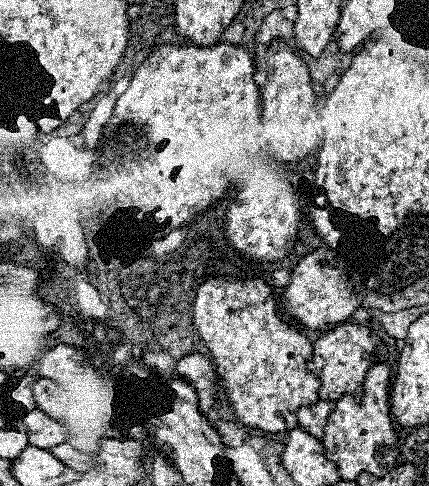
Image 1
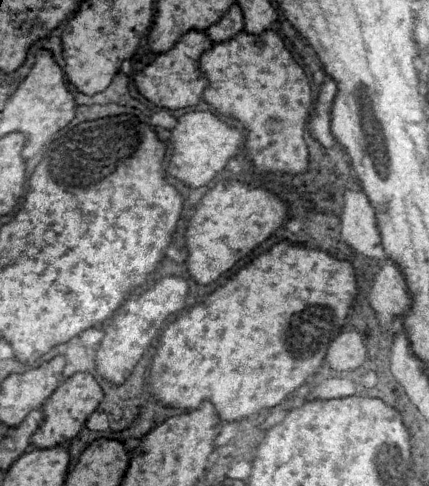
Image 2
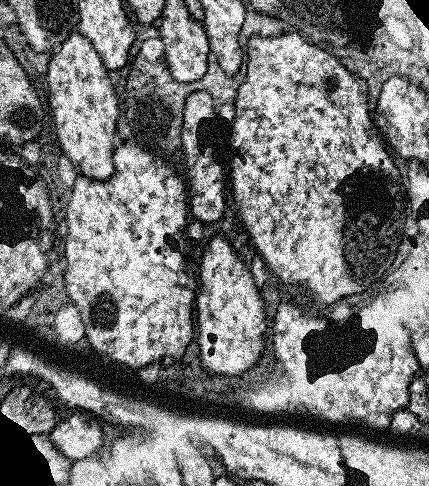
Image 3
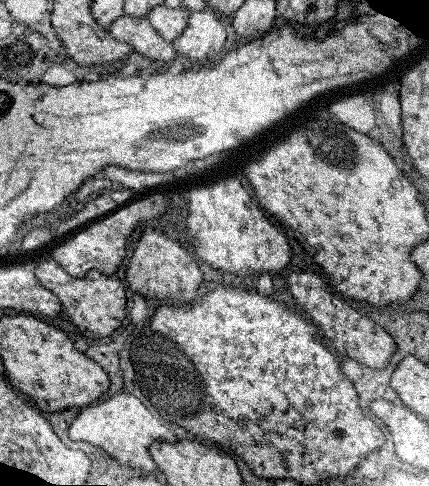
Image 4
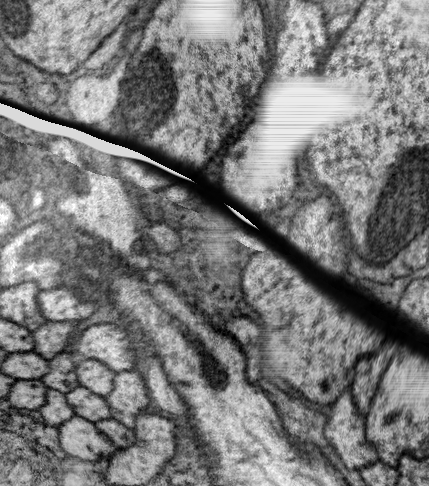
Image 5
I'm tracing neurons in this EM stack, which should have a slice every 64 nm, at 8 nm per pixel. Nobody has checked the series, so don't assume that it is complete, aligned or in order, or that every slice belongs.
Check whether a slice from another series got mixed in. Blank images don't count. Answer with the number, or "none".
none

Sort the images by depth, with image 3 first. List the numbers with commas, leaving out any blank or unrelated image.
3, 4, 2, 5, 1

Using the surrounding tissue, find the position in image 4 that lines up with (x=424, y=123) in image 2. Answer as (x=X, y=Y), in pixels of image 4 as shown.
(x=145, y=85)

